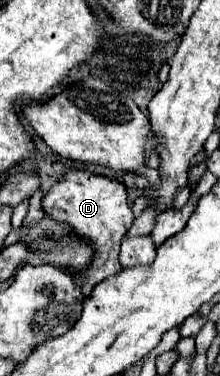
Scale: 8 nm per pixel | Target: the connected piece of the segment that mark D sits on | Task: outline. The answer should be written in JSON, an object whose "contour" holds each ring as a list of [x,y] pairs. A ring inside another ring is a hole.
{"contour":[[[71,169],[43,195],[43,209],[49,217],[69,223],[73,231],[91,239],[97,245],[95,259],[87,271],[77,271],[79,281],[83,285],[83,295],[87,297],[95,283],[115,275],[121,271],[119,263],[119,245],[127,227],[133,223],[133,211],[127,203],[127,189],[119,179],[95,175],[85,169]]]}

